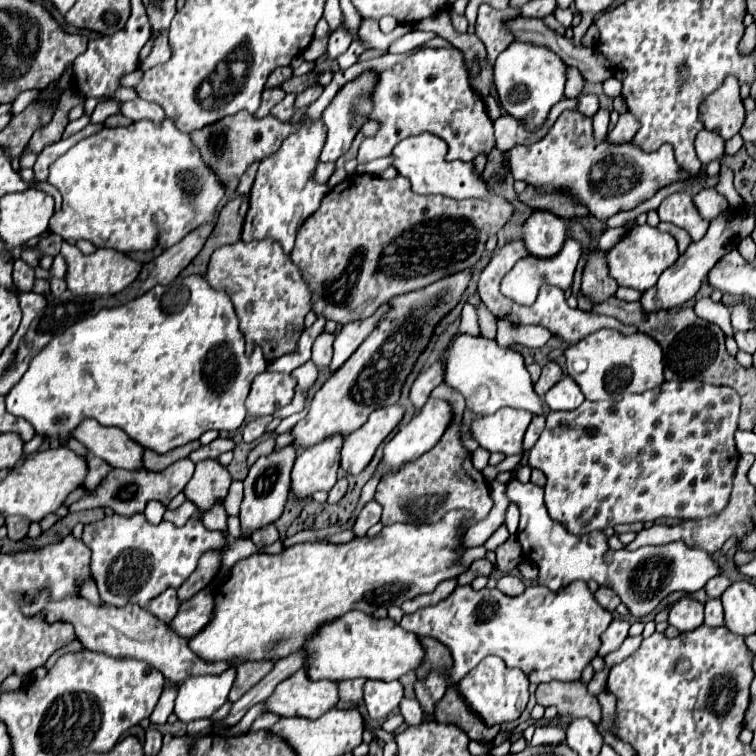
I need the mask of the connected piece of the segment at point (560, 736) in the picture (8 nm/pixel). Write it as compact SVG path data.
M545 726L545 728L537 728L531 740L531 746L543 746L543 744L563 744L565 742L565 730L561 728L553 728L553 726Z

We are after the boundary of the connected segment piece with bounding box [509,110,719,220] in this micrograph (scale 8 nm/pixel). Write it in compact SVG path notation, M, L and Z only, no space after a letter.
M565 110L549 134L531 146L515 146L509 152L509 166L513 180L523 180L539 194L563 192L575 204L589 208L589 214L597 220L607 220L621 210L631 210L637 204L653 198L661 188L683 182L691 194L707 188L715 188L719 176L707 176L703 172L683 172L669 146L661 146L657 152L643 152L637 144L611 144L607 136L603 142L593 138L593 120L581 112Z

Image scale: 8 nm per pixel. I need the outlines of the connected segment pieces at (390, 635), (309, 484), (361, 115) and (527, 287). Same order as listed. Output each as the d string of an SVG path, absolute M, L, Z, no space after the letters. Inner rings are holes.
M347 612L341 618L325 622L317 636L309 638L303 648L305 670L311 680L339 680L369 678L369 680L397 680L409 670L415 670L423 660L423 646L417 634L403 630L391 618L373 618L363 612Z
M333 434L315 446L305 448L291 472L291 492L297 498L311 496L317 490L331 490L337 482L337 470L341 460L343 434Z
M365 72L357 80L345 84L337 92L333 102L325 108L323 122L327 126L327 142L325 142L323 152L321 152L321 162L335 162L339 156L343 156L349 150L355 134L359 132L363 122L367 122L367 114L371 112L371 92L375 88L375 80L377 80L377 76L373 72Z
M567 240L565 242L565 246L563 246L563 250L559 252L559 256L555 256L555 258L549 258L549 260L541 260L541 258L535 258L535 256L527 256L527 258L523 258L523 260L519 260L517 264L515 264L515 268L503 278L503 282L501 282L501 292L507 296L507 298L511 298L513 302L517 302L517 304L523 304L523 306L531 306L533 302L535 302L535 296L537 296L537 292L539 292L539 288L547 282L547 284L551 284L551 286L559 286L559 288L563 288L565 292L571 288L571 284L573 284L573 274L575 274L575 266L577 266L577 262L579 262L579 258L581 258L581 244L577 242L577 240Z

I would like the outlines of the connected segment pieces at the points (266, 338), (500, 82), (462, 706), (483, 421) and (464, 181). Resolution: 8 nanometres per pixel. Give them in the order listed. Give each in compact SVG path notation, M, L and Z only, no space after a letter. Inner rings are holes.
M263 238L223 246L213 252L205 278L213 290L223 290L231 296L249 352L259 346L265 360L271 362L297 350L303 320L311 312L311 290L279 242Z
M515 40L503 50L493 64L493 84L499 94L501 108L519 120L527 130L537 130L547 120L549 110L563 100L567 82L567 64L545 46Z
M457 686L449 688L447 694L443 696L443 700L439 702L439 708L435 710L435 716L439 722L445 724L455 724L459 730L467 732L469 740L475 742L493 742L495 736L499 734L499 726L487 728L479 716L475 716L467 704L463 702L463 698L457 692Z
M501 408L491 416L479 416L471 424L471 436L487 452L501 452L505 456L521 454L525 430L531 422L531 414L525 410Z
M419 134L419 136L409 136L407 140L401 140L395 148L393 148L393 166L399 172L399 176L409 178L411 182L411 190L415 194L441 194L447 198L455 198L455 200L463 200L469 196L475 198L487 198L489 196L489 184L483 182L481 174L475 174L473 164L471 162L447 162L445 154L447 154L447 144L443 144L443 140L439 140L439 136L435 134Z

